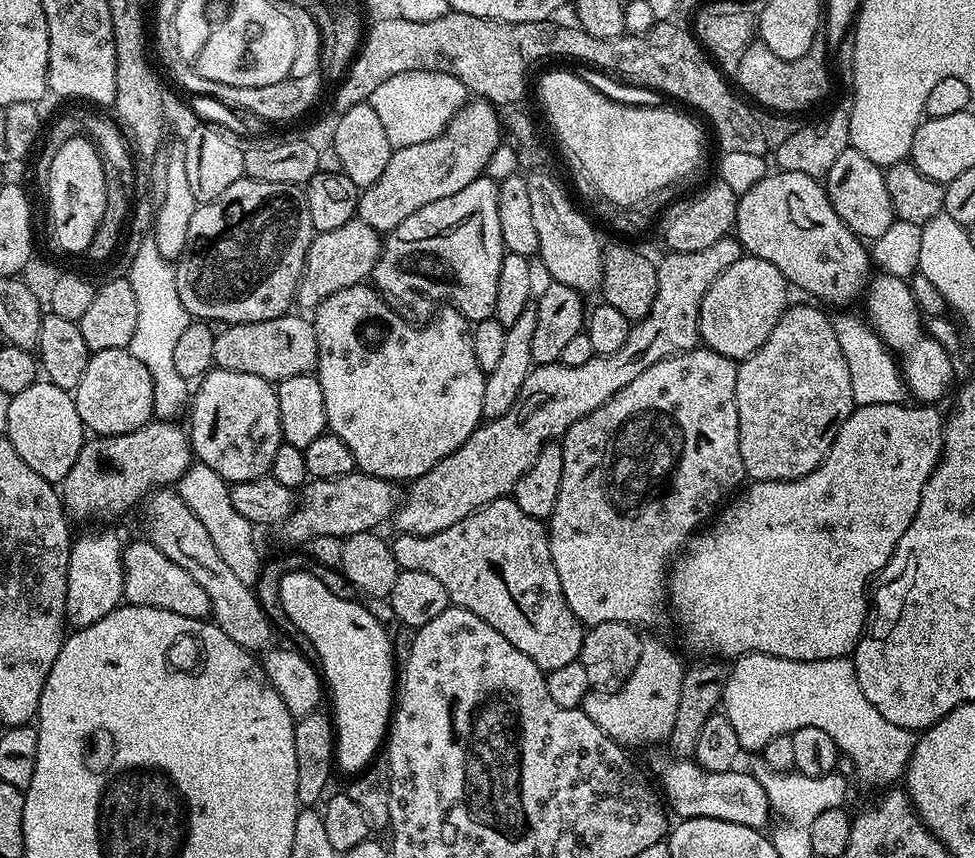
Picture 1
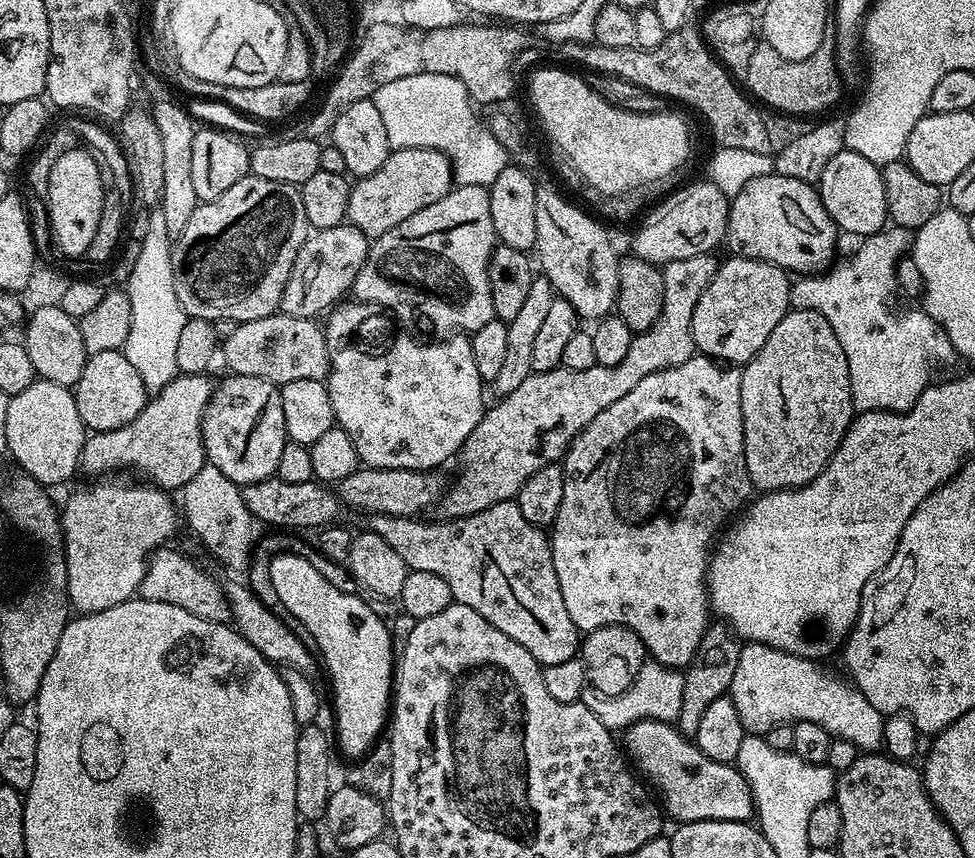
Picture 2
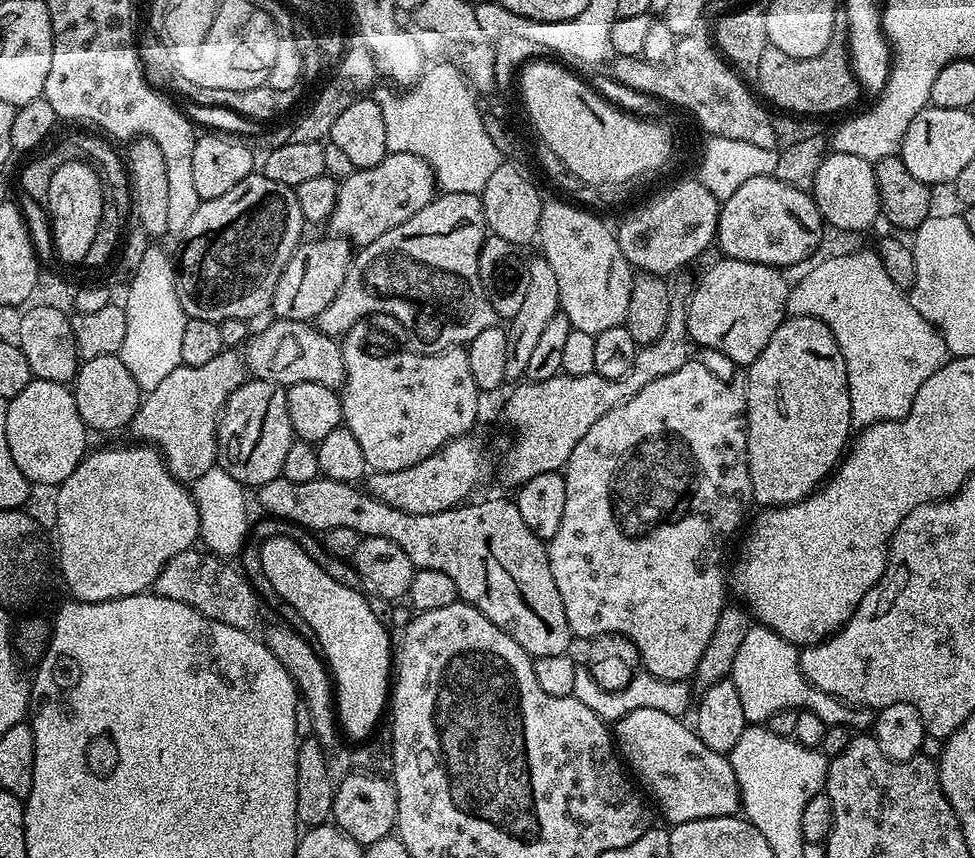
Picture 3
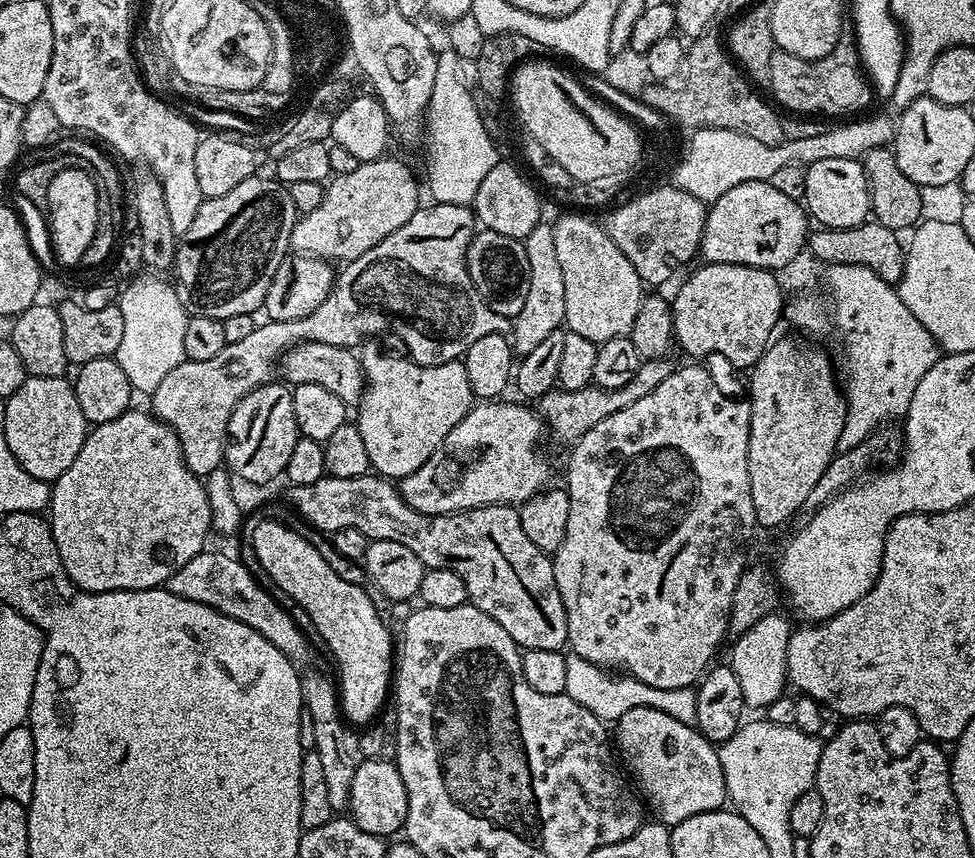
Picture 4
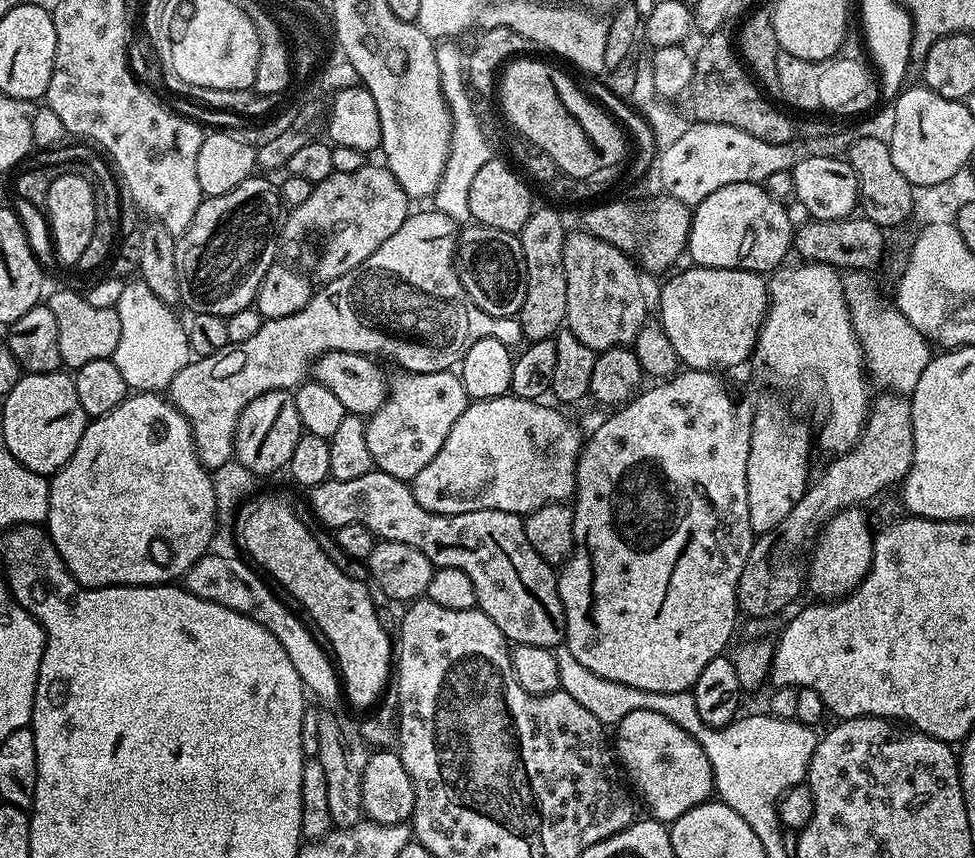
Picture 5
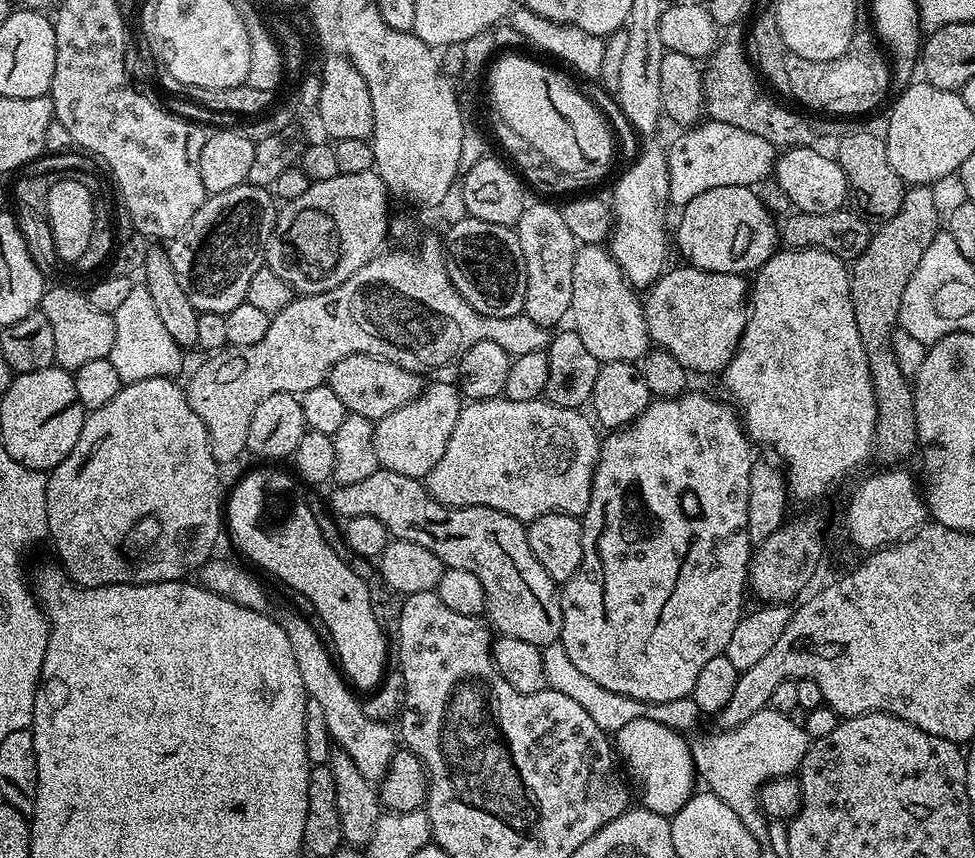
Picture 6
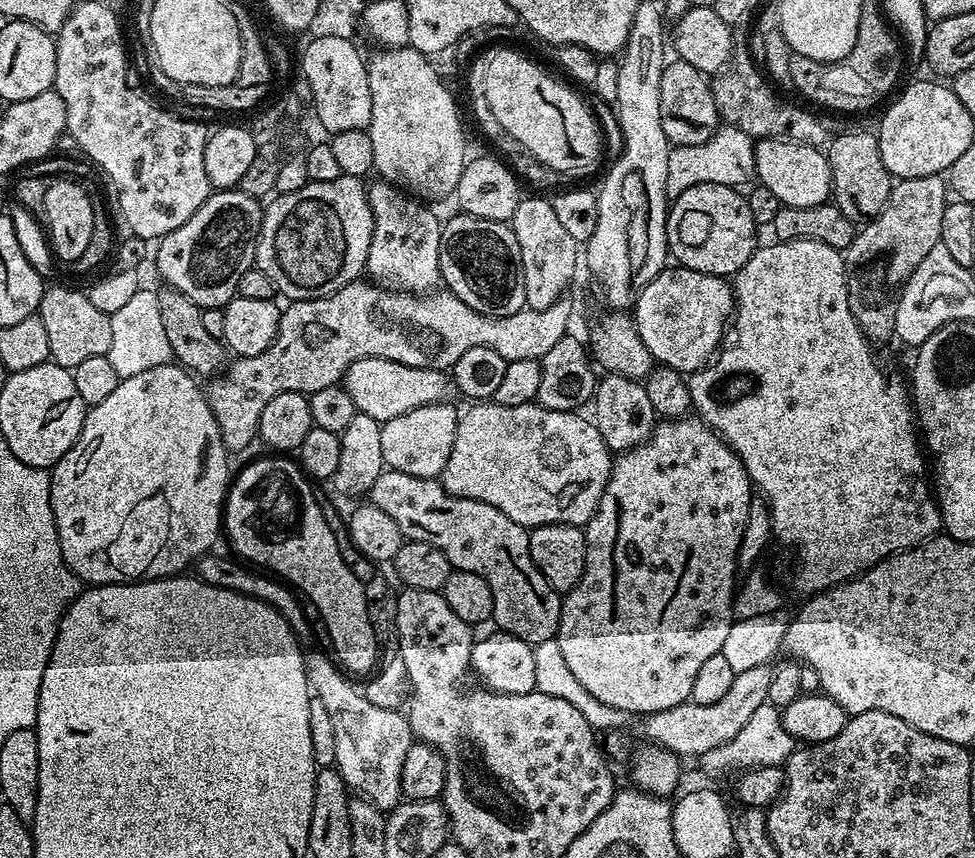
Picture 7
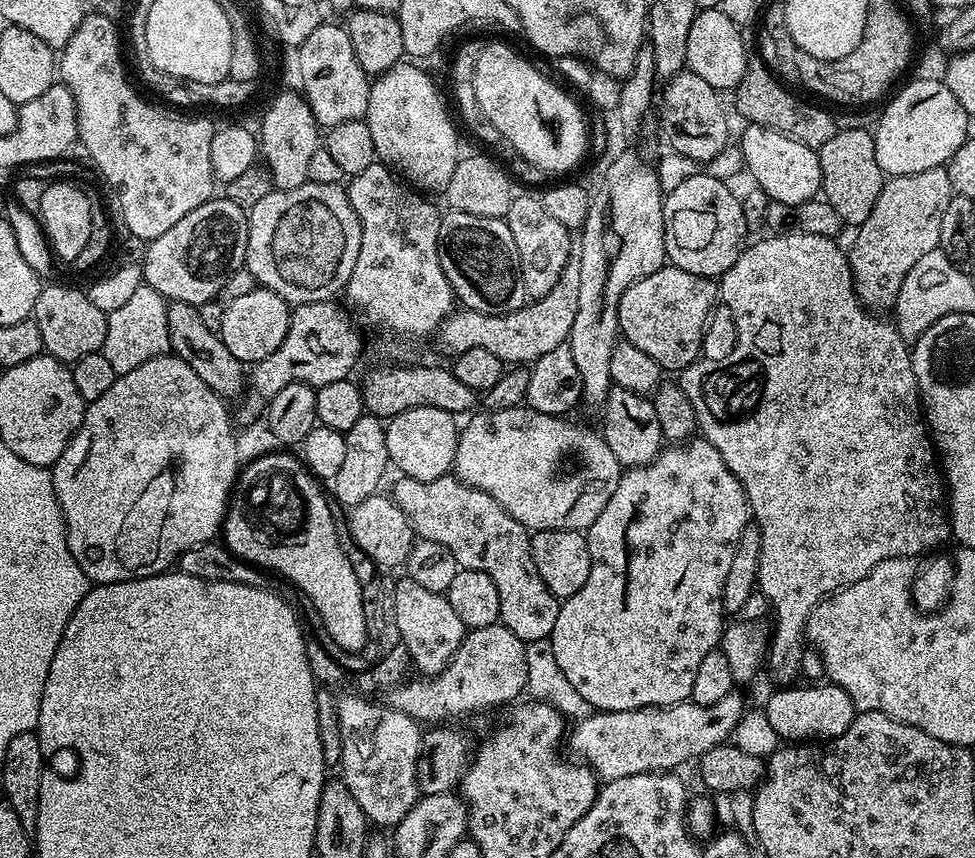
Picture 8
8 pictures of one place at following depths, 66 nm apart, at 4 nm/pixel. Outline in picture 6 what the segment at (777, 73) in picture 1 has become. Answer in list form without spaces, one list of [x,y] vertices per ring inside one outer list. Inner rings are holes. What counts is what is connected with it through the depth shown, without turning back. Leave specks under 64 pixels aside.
[[[864,14],[857,15],[854,34],[846,54],[833,60],[811,60],[801,56],[785,55],[784,58],[784,83],[787,91],[792,91],[792,96],[800,104],[813,108],[816,112],[829,112],[832,116],[860,116],[871,108],[876,108],[884,100],[884,95],[889,95],[892,82],[892,69],[885,49],[876,36],[876,29],[872,27],[869,17]]]

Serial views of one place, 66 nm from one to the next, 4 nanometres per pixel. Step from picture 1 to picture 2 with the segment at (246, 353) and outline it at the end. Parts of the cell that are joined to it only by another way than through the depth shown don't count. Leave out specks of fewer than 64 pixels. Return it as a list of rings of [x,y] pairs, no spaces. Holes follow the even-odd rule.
[[[277,314],[239,321],[230,338],[222,342],[222,364],[234,376],[262,378],[277,386],[298,382],[298,378],[327,381],[328,347],[323,327],[315,319]]]

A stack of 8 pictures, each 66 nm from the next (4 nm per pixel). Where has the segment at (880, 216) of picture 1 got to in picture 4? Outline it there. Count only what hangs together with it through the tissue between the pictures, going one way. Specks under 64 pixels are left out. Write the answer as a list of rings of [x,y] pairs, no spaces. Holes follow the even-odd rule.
[[[822,158],[804,168],[806,186],[804,187],[803,207],[820,228],[849,228],[865,223],[869,219],[872,203],[868,179],[864,165],[859,159]]]

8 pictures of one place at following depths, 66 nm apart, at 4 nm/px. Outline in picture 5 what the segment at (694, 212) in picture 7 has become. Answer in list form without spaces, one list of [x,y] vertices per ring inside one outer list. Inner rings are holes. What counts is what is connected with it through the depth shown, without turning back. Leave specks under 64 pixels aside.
[[[734,182],[730,186],[722,186],[722,190],[714,190],[714,194],[706,194],[700,204],[691,209],[691,224],[687,255],[692,255],[691,263],[701,268],[725,268],[726,270],[746,270],[768,274],[777,266],[785,263],[784,255],[794,248],[794,223],[788,217],[789,209],[776,201],[763,183]]]

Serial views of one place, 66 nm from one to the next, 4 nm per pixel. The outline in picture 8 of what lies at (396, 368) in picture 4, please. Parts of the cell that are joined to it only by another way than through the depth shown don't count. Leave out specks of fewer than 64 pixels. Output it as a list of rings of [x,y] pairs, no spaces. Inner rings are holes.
[[[418,406],[406,410],[402,414],[391,417],[386,424],[386,450],[393,469],[397,468],[400,476],[409,476],[418,482],[434,482],[434,478],[442,478],[453,471],[456,463],[456,442],[458,439],[457,417],[446,410],[438,410],[434,406]]]

